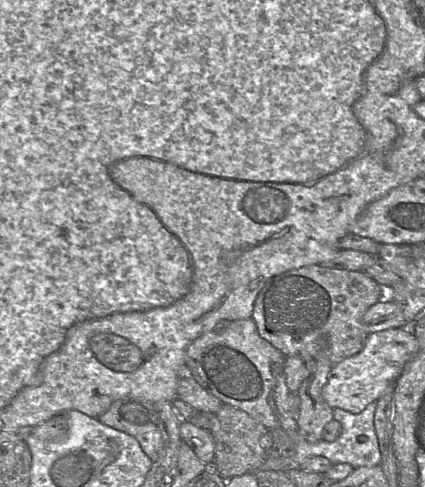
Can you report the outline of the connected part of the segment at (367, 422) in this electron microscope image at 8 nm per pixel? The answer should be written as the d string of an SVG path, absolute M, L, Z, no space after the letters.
M377 401L368 404L365 409L358 413L352 414L340 408L333 409L333 419L340 422L342 426L339 437L333 442L327 442L323 439L316 443L307 442L298 432L298 437L293 442L293 450L286 452L286 456L270 457L267 455L266 460L260 466L258 471L288 471L298 469L300 464L307 458L314 456L323 456L333 465L340 463L350 464L354 468L373 467L381 464L381 452L379 449L378 438L374 428L374 413L377 407Z

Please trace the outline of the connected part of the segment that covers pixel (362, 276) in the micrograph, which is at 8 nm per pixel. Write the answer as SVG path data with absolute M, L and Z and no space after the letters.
M306 265L301 268L292 269L280 275L277 275L269 279L263 288L259 291L252 314L252 319L254 320L259 335L266 341L268 341L272 346L278 349L284 356L299 356L301 357L306 364L309 366L309 375L311 374L312 364L316 360L316 355L320 349L320 341L326 340L329 346L329 357L333 365L338 364L344 359L351 357L359 353L365 344L365 341L368 337L368 333L365 331L362 318L366 311L378 303L386 295L386 290L382 288L377 282L375 282L370 276L365 272L349 271L349 270L339 270L333 268L326 268L318 265Z

